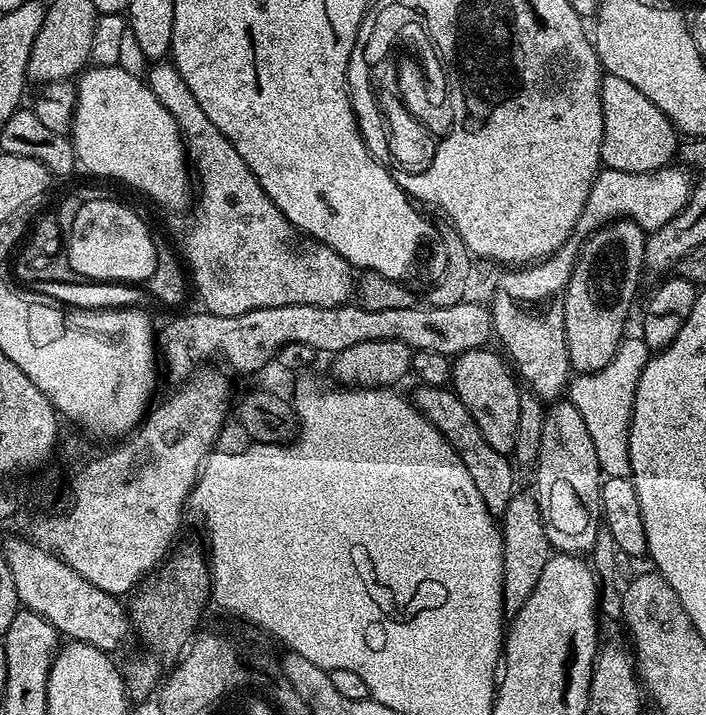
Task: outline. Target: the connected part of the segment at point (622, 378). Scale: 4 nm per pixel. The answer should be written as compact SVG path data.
M629 335L620 341L618 350L606 366L593 372L581 372L571 377L566 389L567 399L577 407L578 413L590 430L591 441L594 442L598 466L605 477L623 476L630 473L628 457L628 420L632 416L634 394L638 386L638 378L646 366L650 349L643 336Z

